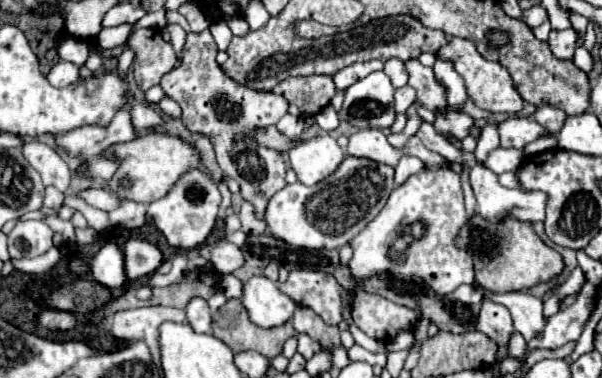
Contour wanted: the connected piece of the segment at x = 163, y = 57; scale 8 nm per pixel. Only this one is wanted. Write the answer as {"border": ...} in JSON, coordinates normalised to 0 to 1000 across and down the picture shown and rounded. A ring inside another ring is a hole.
{"border":[[[228,74],[208,116],[174,132],[161,116],[151,116],[151,132],[161,138],[171,153],[198,148],[208,127],[221,132],[224,159],[221,159],[221,201],[224,217],[234,238],[248,238],[251,228],[264,222],[264,212],[284,190],[294,169],[294,148],[287,138],[287,122],[267,101],[267,85],[257,74]]]}

